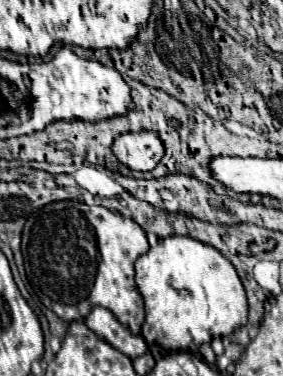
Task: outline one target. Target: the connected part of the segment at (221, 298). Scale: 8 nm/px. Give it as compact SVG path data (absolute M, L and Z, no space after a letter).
M171 235L159 239L155 247L137 259L135 283L145 301L145 321L141 335L147 343L157 343L163 349L197 353L199 345L211 343L215 337L227 337L247 323L247 297L235 267L215 247L205 245L193 237Z

